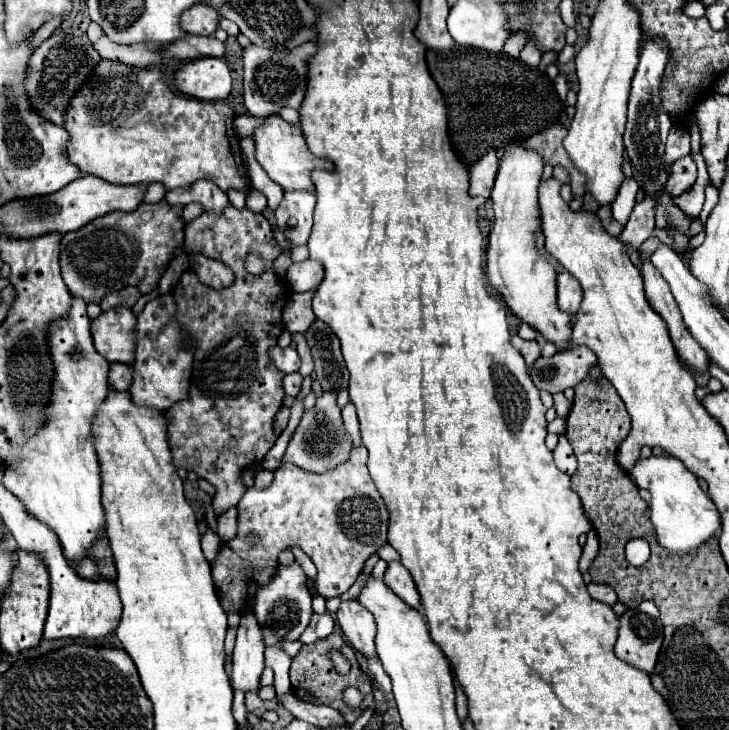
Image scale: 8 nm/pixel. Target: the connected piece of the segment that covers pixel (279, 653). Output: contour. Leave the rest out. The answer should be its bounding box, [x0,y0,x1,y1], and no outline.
[266,645,292,695]

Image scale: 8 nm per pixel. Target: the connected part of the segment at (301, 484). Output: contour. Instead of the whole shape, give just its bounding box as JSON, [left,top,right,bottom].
[212,445,388,611]

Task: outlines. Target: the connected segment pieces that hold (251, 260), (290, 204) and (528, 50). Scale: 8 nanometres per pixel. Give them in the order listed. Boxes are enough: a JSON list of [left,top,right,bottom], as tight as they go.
[[246,253,264,275],[276,191,316,245],[520,43,542,65]]

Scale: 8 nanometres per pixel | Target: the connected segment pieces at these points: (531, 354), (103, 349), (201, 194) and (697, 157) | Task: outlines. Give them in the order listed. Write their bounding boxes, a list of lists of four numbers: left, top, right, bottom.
[[512,335,540,365],[92,307,136,363],[166,181,228,211],[674,153,710,217]]

